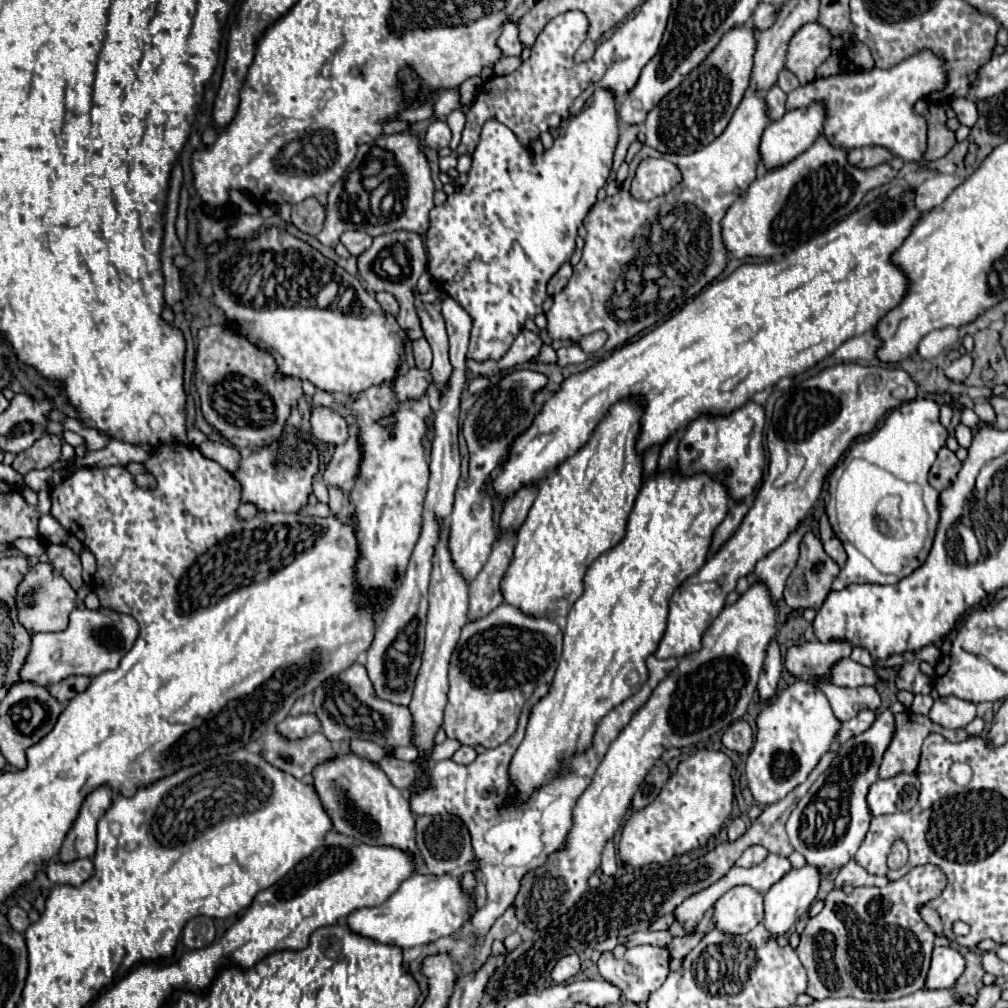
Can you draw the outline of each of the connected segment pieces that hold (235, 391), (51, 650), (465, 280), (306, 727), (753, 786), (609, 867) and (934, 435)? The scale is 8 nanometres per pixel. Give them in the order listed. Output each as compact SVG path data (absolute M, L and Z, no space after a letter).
M220 324L200 330L196 348L196 388L202 398L202 414L236 448L262 448L278 440L290 410L302 398L298 380L276 380L274 372L274 358L228 326Z
M74 608L70 614L70 624L62 632L38 632L32 634L30 652L24 666L18 672L18 682L32 682L40 686L50 686L68 676L98 676L106 670L114 670L120 658L132 648L138 636L138 622L122 612L110 608L80 610Z
M596 90L578 116L562 122L560 136L544 156L522 148L502 122L494 118L484 122L478 146L472 154L468 182L430 212L430 228L426 234L428 272L438 286L472 316L468 358L476 362L502 358L524 328L524 322L542 312L542 302L548 296L546 284L554 272L570 260L576 248L578 226L594 206L596 192L606 184L618 142L618 126L616 100L608 90Z
M302 714L302 716L286 716L286 720L282 720L276 730L286 736L288 740L300 740L300 738L306 738L314 732L320 730L320 724L318 724L318 718L312 716L312 714Z
M796 680L764 706L756 724L756 744L746 762L746 776L754 800L768 806L782 800L808 778L818 760L830 750L842 722L834 716L830 702L816 686Z
M612 840L604 846L604 852L602 852L602 872L608 876L612 876L616 872L616 852L614 852Z
M916 398L912 402L904 402L902 406L894 408L886 416L882 426L868 440L856 442L850 448L844 464L840 468L836 468L836 470L844 470L844 466L850 460L864 458L864 460L870 460L872 464L878 464L880 468L886 468L886 472L898 476L900 480L914 482L922 488L922 500L924 500L926 512L928 512L928 538L926 538L922 552L918 552L918 556L916 556L918 564L922 564L926 560L930 546L932 546L934 530L938 526L938 492L928 484L928 470L934 464L938 450L946 444L946 438L948 438L946 428L938 420L938 412L940 412L940 408L932 398Z

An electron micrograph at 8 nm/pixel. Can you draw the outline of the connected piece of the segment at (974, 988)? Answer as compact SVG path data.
M964 952L962 956L966 960L966 970L950 990L956 998L956 1002L966 1002L972 1006L978 998L978 990L984 986L984 982L982 982L982 976L984 976L982 956L976 952Z

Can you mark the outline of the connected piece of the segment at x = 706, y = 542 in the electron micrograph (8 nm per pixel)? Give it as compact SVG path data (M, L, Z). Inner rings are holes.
M672 470L668 474L654 474L642 486L630 512L624 540L590 564L584 576L584 592L574 602L568 614L562 658L550 682L550 690L544 698L538 700L538 704L534 704L528 718L526 736L508 766L508 778L514 788L514 806L524 804L536 788L562 776L564 762L572 754L590 748L598 722L614 706L638 692L638 688L642 688L642 684L648 680L646 658L656 652L660 638L666 630L668 602L674 594L674 588L678 588L682 580L694 576L694 572L698 572L698 568L702 568L702 564L706 562L712 534L716 526L724 520L728 504L730 498L726 488L720 484L720 478L712 478L706 474L678 476L678 472Z

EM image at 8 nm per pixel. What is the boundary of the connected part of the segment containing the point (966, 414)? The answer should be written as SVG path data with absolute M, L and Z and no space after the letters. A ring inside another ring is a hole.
M964 408L964 410L962 410L962 418L960 418L960 422L962 422L964 426L968 426L972 432L980 428L980 418L976 416L976 412L974 412L972 408Z

